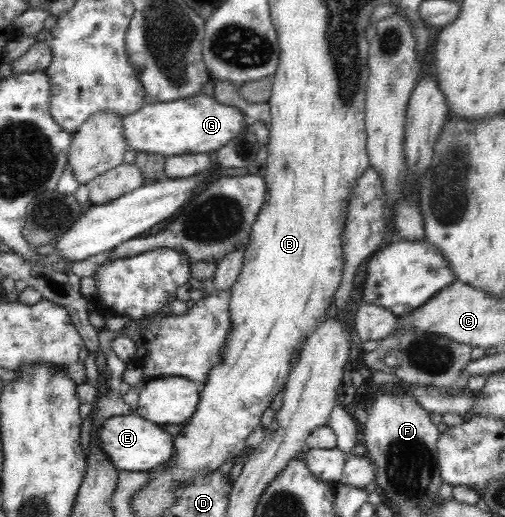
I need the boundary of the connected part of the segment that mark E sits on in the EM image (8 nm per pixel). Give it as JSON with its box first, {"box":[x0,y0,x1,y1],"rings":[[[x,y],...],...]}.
{"box":[98,413,175,472],"rings":[[[135,413],[105,420],[98,434],[101,450],[109,456],[109,460],[119,471],[149,472],[157,465],[165,463],[175,453],[173,437],[162,426]]]}

